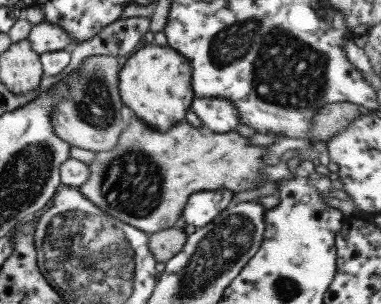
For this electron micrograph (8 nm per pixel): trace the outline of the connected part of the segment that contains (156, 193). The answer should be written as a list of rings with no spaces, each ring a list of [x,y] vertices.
[[[133,115],[124,123],[116,145],[110,151],[94,154],[95,159],[87,165],[89,179],[83,185],[79,185],[77,190],[103,213],[123,223],[124,228],[132,225],[143,233],[152,234],[172,227],[181,216],[181,209],[187,197],[192,193],[219,188],[229,189],[231,193],[235,193],[261,185],[265,181],[259,179],[259,170],[265,166],[261,160],[263,154],[265,148],[251,146],[249,139],[239,135],[235,130],[213,133],[202,124],[195,128],[184,120],[161,133],[157,129],[151,129]]]

